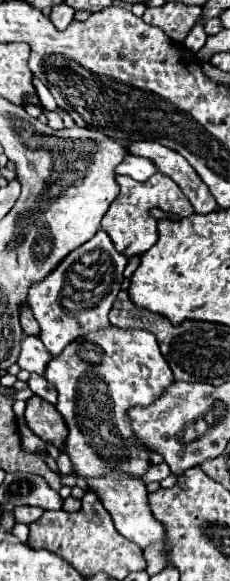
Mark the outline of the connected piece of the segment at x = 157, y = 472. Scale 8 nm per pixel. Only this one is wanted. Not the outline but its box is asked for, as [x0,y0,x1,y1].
[143,461,171,483]

